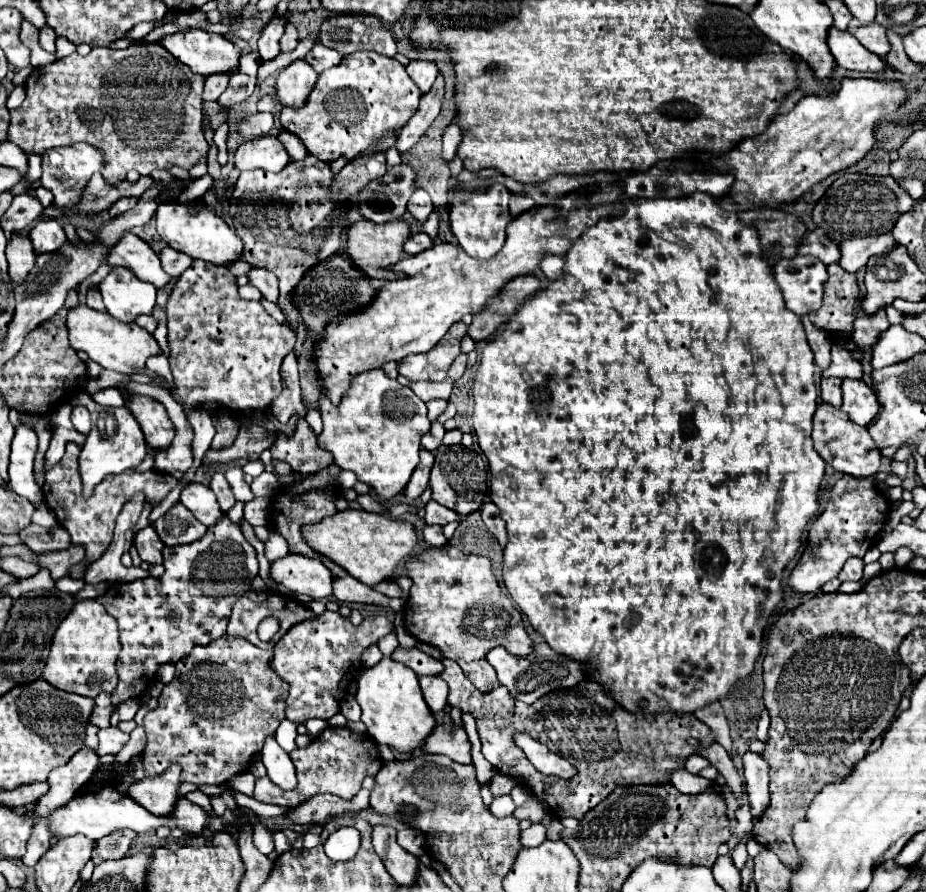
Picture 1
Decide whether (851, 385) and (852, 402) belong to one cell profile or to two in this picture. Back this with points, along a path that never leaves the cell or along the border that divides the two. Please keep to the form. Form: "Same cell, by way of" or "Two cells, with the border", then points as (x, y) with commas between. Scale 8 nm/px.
Same cell, by way of (849, 393)

